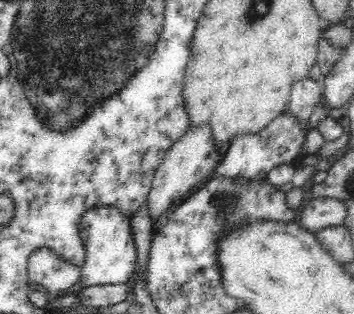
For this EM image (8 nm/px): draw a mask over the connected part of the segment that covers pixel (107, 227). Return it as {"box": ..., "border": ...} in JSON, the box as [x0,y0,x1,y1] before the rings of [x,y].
{"box":[78,206,138,287],"border":[[[100,206],[86,210],[78,229],[85,247],[84,263],[78,287],[107,286],[109,284],[132,284],[138,274],[137,253],[131,233],[131,217],[113,206]]]}

